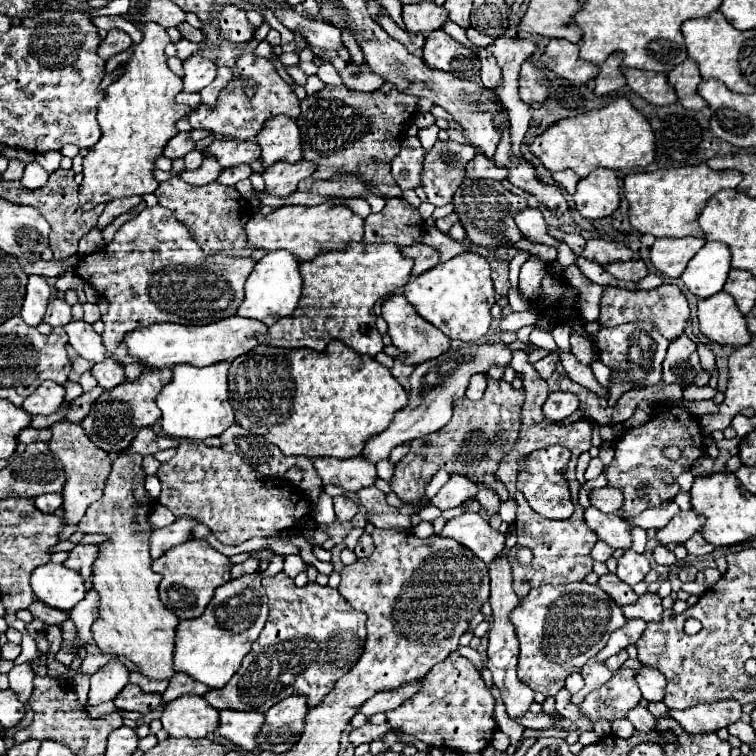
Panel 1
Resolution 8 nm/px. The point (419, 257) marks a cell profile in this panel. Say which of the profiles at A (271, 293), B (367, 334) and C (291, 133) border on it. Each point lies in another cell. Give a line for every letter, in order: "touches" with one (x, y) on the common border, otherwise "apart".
A: apart
B: touches (410, 259)
C: apart

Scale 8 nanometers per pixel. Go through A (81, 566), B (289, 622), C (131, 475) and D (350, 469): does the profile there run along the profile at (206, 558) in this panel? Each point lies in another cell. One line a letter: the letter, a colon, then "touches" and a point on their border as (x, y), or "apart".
A: apart
B: apart
C: touches (158, 591)
D: apart

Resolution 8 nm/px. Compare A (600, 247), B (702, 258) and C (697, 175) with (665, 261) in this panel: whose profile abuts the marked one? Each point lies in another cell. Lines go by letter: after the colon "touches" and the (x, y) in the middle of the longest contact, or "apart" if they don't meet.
A: apart
B: touches (691, 259)
C: touches (681, 237)

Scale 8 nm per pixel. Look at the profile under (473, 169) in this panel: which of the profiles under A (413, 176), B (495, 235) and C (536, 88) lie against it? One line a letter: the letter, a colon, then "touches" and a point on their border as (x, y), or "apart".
A: apart
B: touches (483, 178)
C: apart

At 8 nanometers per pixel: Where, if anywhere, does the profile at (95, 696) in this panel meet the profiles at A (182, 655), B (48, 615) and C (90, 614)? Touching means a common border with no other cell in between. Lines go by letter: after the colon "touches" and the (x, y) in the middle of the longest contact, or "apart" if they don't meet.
A: apart
B: apart
C: apart

